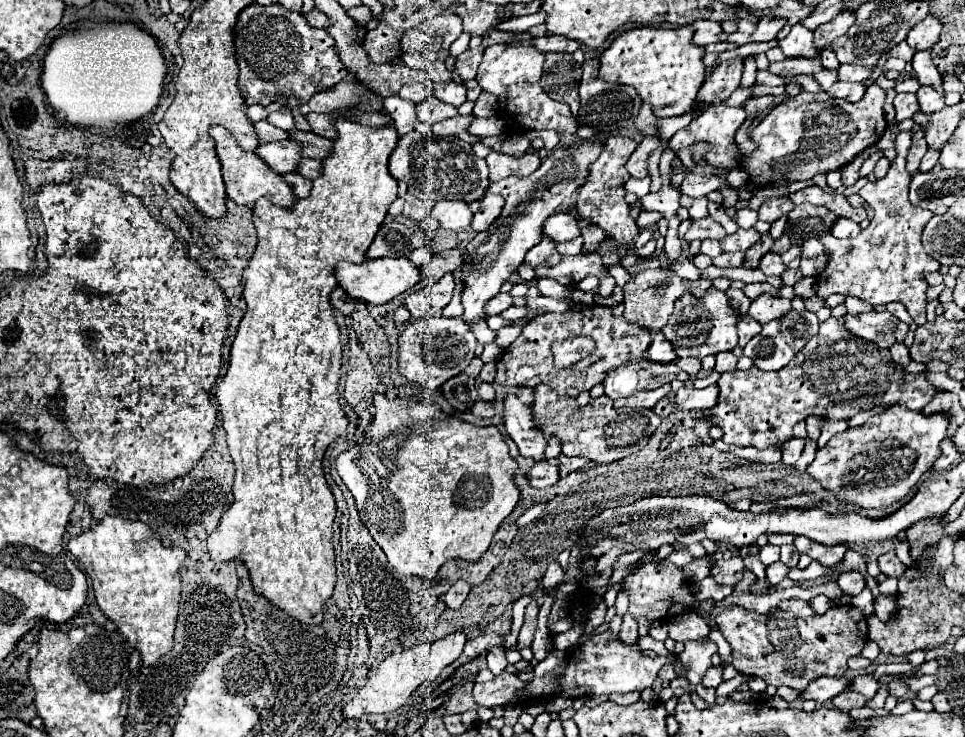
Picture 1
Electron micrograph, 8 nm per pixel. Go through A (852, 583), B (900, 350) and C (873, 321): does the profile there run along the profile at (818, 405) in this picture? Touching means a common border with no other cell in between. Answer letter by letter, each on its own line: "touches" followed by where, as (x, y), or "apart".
A: apart
B: touches (893, 359)
C: touches (861, 337)

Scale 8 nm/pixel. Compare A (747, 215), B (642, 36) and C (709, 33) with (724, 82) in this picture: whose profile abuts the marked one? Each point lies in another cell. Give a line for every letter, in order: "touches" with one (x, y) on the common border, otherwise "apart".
A: apart
B: touches (696, 93)
C: apart

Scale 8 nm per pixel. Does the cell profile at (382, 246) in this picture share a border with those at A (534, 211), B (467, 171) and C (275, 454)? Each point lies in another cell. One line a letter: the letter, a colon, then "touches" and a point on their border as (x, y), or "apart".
A: apart
B: apart
C: touches (372, 241)

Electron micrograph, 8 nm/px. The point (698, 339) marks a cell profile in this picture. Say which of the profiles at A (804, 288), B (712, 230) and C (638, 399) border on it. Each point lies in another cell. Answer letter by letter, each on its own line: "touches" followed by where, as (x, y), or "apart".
A: apart
B: apart
C: apart

